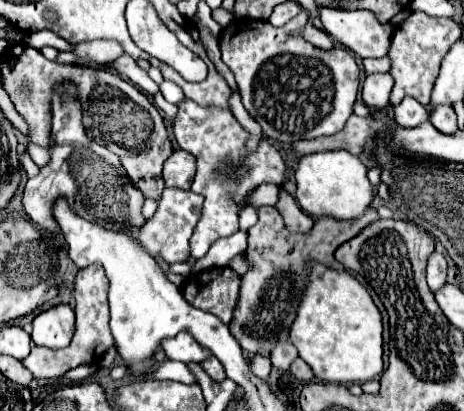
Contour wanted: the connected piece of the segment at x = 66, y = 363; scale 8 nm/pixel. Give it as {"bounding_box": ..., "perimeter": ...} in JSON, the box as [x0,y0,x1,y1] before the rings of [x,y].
{"bounding_box":[22,264,114,378],"perimeter":[[[92,264],[88,268],[82,268],[76,274],[74,280],[74,300],[76,300],[76,332],[70,342],[70,346],[62,350],[48,350],[42,346],[32,346],[32,352],[28,358],[22,360],[24,368],[32,370],[34,378],[58,378],[66,370],[76,368],[80,364],[96,364],[96,360],[114,346],[114,338],[108,328],[108,278],[104,274],[104,268],[98,264]]]}

